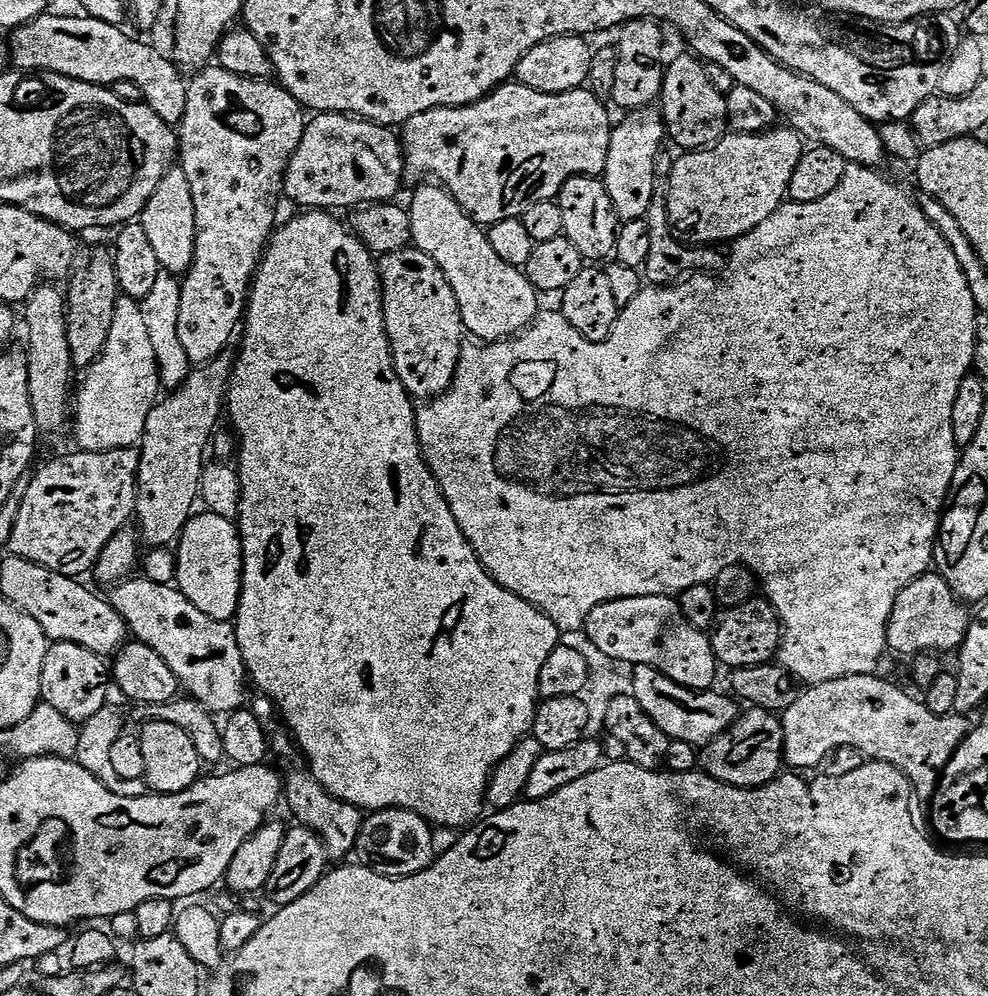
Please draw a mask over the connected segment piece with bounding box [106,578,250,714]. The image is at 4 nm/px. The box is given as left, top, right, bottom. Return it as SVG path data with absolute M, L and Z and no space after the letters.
M147 578L136 579L121 580L120 583L111 585L106 592L108 603L114 606L114 610L118 610L129 633L139 643L150 646L150 650L154 650L154 654L158 654L158 658L170 666L179 685L188 690L187 695L206 706L213 714L231 714L237 709L243 709L246 704L244 695L250 689L250 684L248 668L244 665L242 650L236 641L235 627L231 623L223 624L220 621L223 619L215 615L198 610L198 606L194 606L194 602L190 602L190 598L186 598L186 594L182 594L172 584L159 584Z

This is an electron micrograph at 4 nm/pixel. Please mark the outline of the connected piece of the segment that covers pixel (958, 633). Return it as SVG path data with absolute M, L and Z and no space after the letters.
M929 570L919 576L894 604L888 623L888 648L900 656L915 658L921 654L955 653L963 644L970 623L969 605L956 596L943 576Z

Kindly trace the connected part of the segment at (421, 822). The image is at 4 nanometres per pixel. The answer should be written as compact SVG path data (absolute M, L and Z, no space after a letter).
M384 808L367 815L357 851L369 858L369 865L392 879L413 876L429 867L436 857L430 823L407 808Z

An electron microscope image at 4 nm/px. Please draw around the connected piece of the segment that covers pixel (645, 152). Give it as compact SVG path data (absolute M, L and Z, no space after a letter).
M655 107L637 108L625 116L628 117L612 129L602 179L621 221L643 220L647 217L652 200L658 195L656 159L660 156L660 147L666 144L664 117Z

